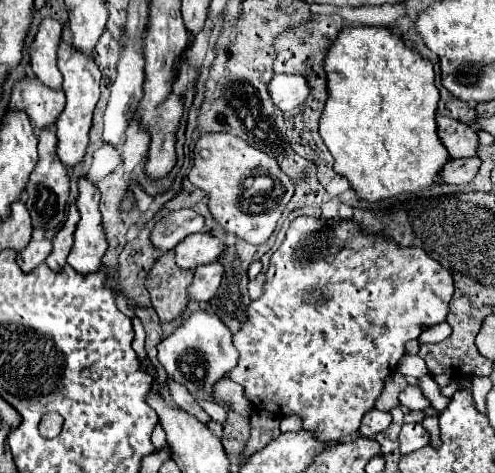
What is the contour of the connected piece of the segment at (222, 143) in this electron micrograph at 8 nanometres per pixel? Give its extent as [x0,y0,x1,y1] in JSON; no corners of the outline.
[188,133,296,245]

